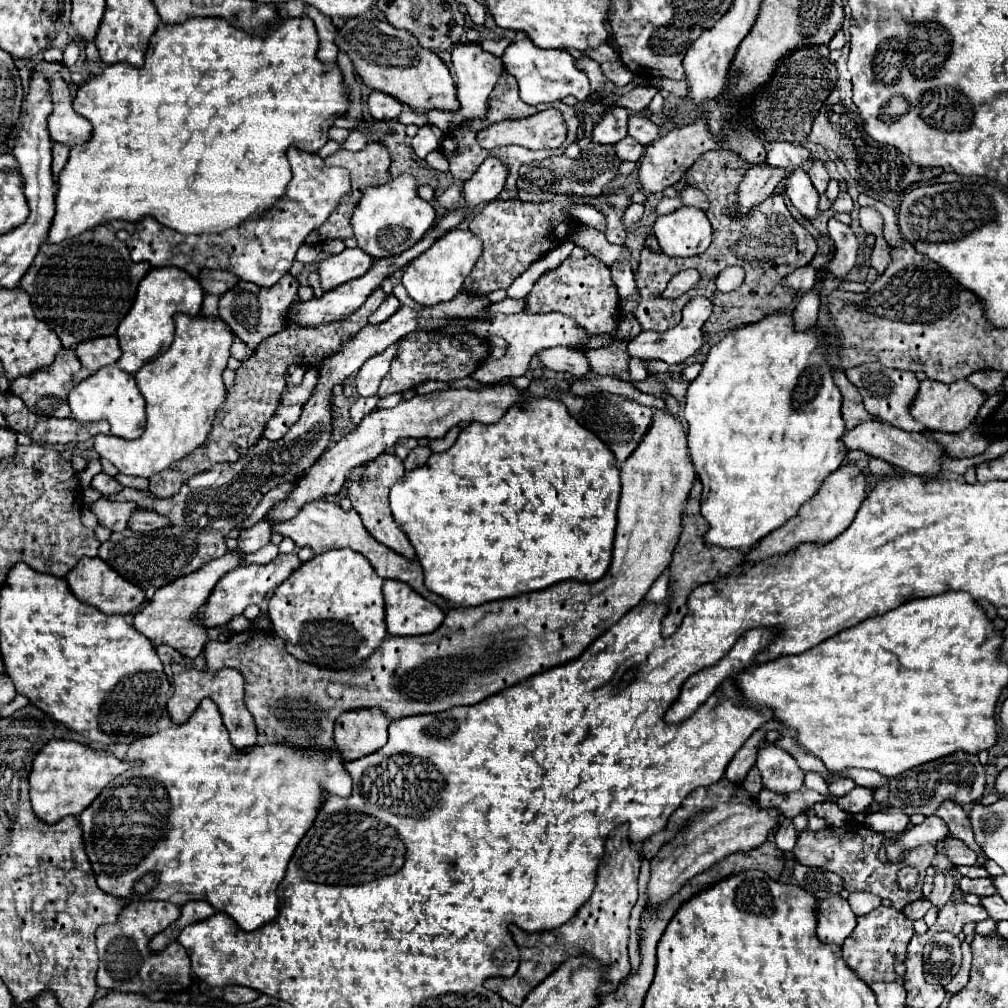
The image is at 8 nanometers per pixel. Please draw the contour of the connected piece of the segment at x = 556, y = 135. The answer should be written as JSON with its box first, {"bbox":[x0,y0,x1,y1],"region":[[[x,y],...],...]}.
{"bbox":[477,110,565,150],"region":[[[543,110],[529,118],[501,120],[493,126],[483,128],[477,134],[481,148],[493,150],[505,144],[517,144],[529,150],[549,150],[561,146],[565,140],[565,122],[563,116],[555,110]]]}

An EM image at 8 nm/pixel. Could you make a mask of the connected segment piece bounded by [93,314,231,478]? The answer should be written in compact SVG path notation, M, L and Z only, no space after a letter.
M175 316L175 338L169 350L149 360L135 374L135 382L145 398L147 427L137 440L125 440L119 436L97 434L93 448L109 460L121 474L151 478L179 462L195 448L199 448L217 416L217 410L225 404L223 370L227 368L231 348L231 330L221 318L203 316Z

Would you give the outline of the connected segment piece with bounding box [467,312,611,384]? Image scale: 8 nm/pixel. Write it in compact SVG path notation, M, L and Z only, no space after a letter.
M551 312L551 314L511 314L511 316L495 314L485 322L467 324L467 331L483 337L486 337L486 334L488 336L503 336L509 342L507 352L501 360L485 360L473 372L473 378L483 382L483 384L493 384L493 382L499 382L503 378L523 376L529 368L531 358L537 354L537 350L543 350L543 348L575 346L575 344L585 344L585 348L599 348L599 346L607 346L611 342L611 338L585 338L585 330L581 330L573 320L565 318L559 312Z

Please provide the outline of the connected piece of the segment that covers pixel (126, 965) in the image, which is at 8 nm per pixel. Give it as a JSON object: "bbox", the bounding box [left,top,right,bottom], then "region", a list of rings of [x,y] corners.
{"bbox":[97,900,191,992],"region":[[[165,900],[131,902],[127,904],[117,924],[103,924],[97,928],[97,950],[99,950],[99,972],[97,984],[107,990],[119,992],[183,992],[191,984],[191,960],[187,950],[179,942],[171,942],[165,950],[153,952],[149,940],[177,920],[179,906]]]}

